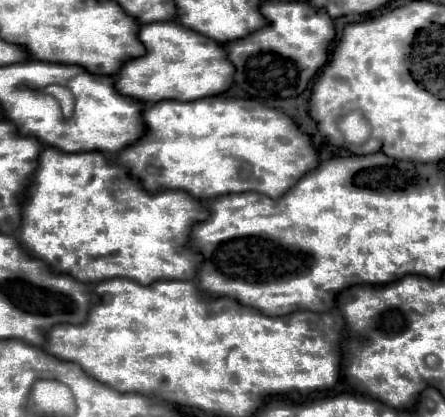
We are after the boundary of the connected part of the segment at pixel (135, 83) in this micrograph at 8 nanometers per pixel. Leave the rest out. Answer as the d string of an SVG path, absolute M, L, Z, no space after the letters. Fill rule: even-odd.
M153 22L143 24L139 30L147 54L127 62L115 74L115 88L129 98L139 98L139 102L159 102L159 100L195 100L203 96L215 96L225 92L233 82L233 64L227 60L227 52L215 40L205 38L177 22Z

